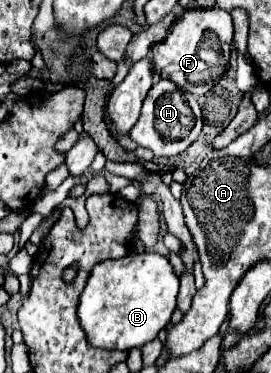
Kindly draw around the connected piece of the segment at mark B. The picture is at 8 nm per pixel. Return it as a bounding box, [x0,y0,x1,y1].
[79,251,179,351]

